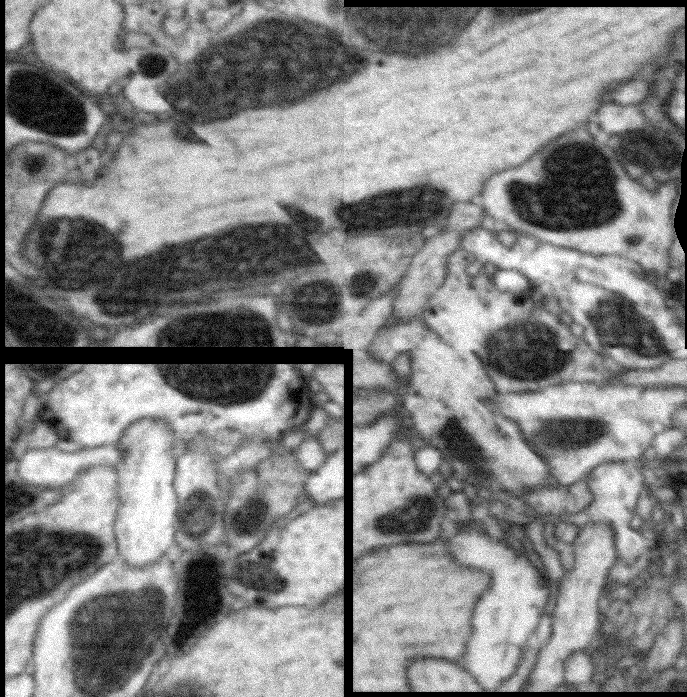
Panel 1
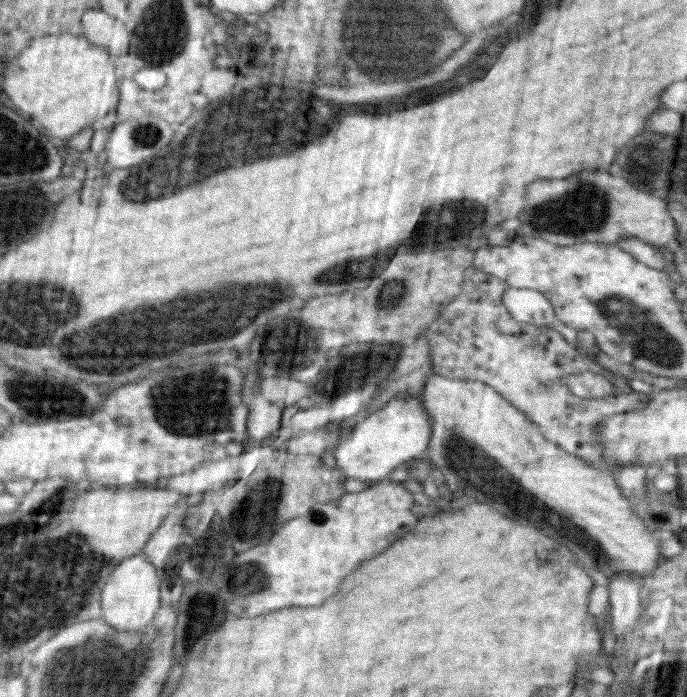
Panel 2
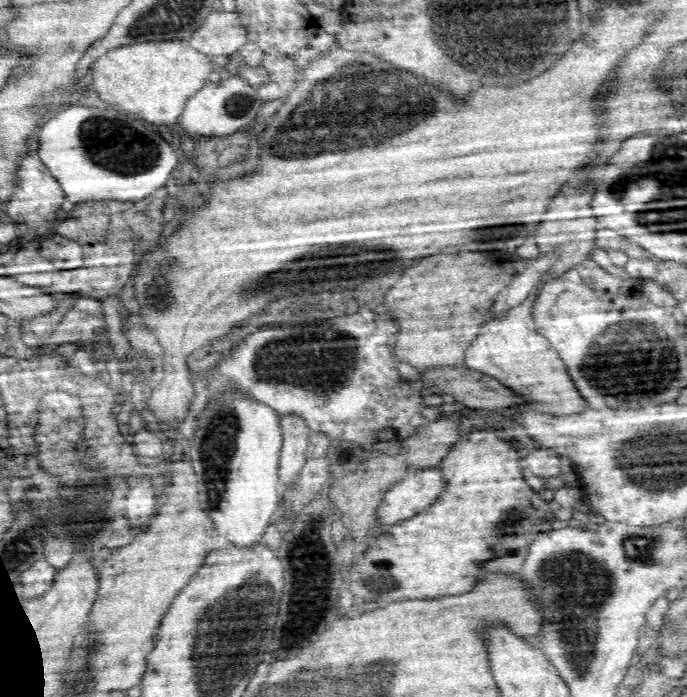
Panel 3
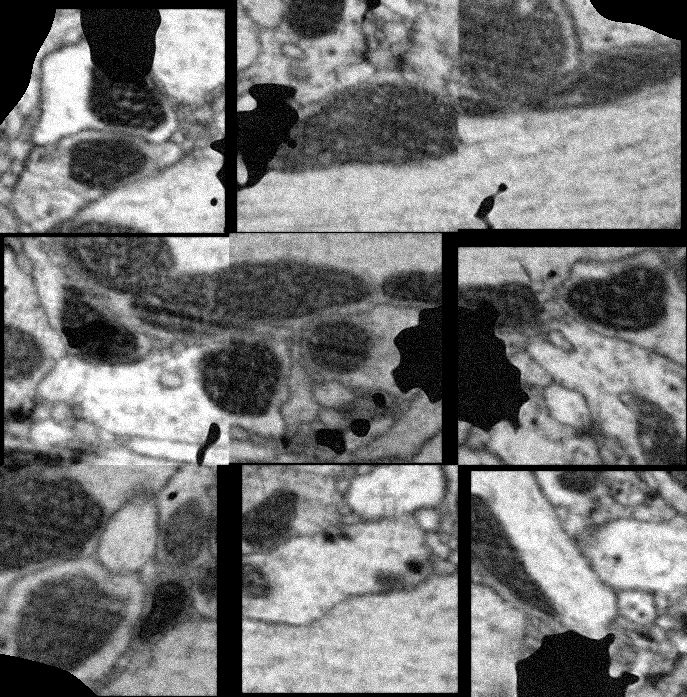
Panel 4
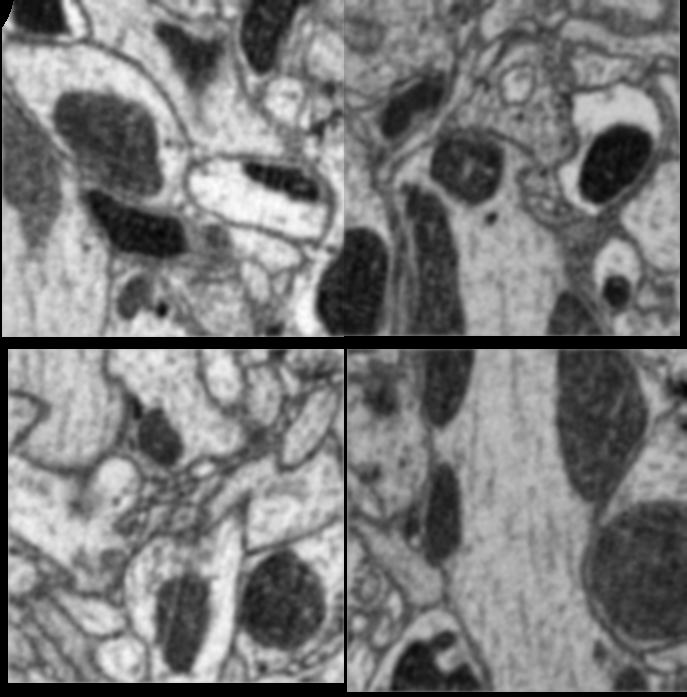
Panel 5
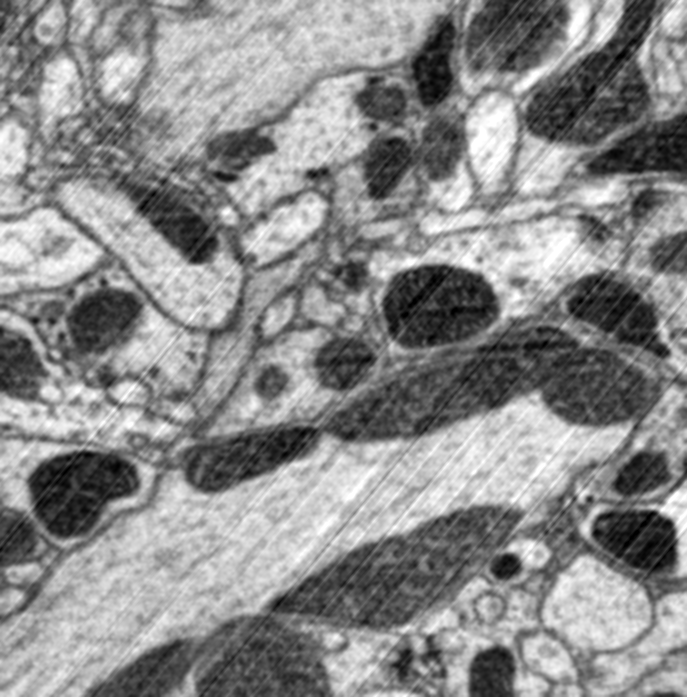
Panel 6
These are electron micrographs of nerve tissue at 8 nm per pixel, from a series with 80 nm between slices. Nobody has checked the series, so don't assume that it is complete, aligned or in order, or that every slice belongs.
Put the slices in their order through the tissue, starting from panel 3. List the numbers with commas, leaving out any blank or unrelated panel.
3, 5, 1, 6, 4, 2

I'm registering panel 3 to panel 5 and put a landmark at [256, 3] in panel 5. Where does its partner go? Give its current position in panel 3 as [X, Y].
[57, 539]

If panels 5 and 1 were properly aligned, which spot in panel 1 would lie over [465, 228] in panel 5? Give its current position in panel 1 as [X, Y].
[138, 242]

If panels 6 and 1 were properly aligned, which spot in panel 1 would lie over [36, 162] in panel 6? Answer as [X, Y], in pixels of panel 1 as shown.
[605, 533]

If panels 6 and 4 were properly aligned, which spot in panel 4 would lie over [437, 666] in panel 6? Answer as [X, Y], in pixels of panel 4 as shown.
[366, 30]

